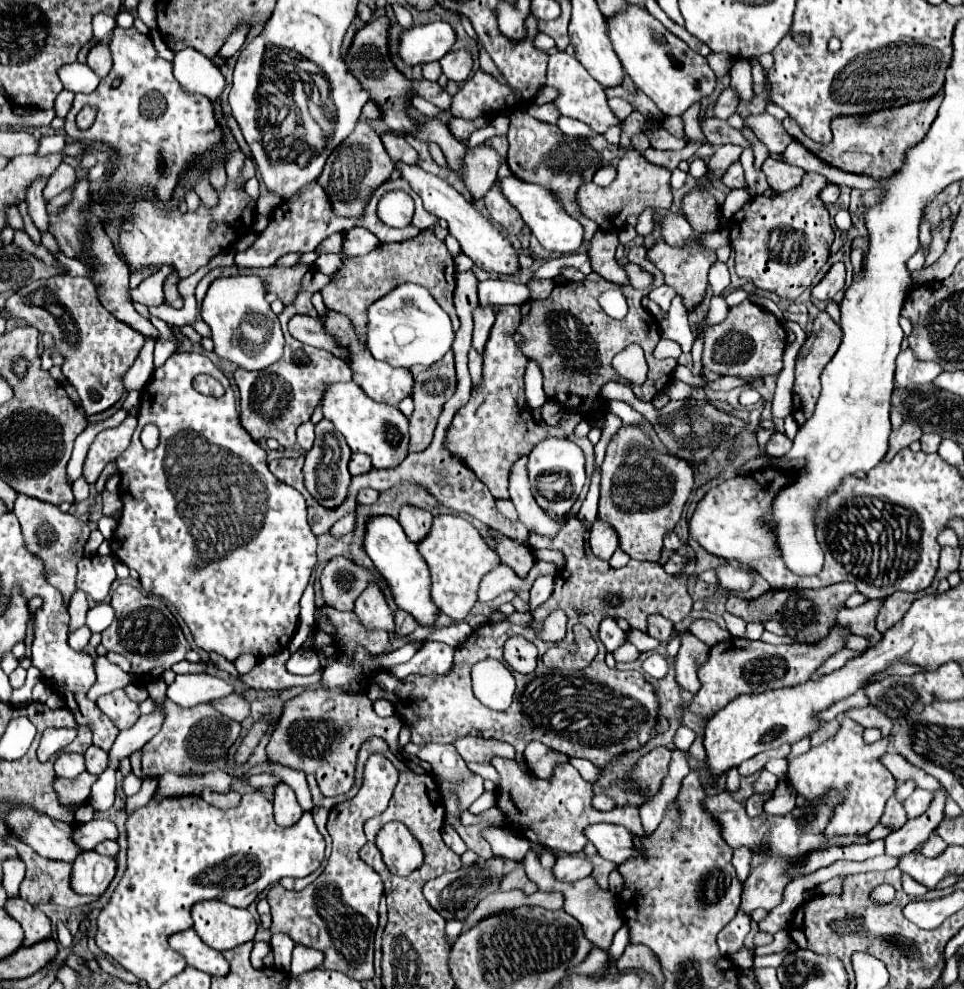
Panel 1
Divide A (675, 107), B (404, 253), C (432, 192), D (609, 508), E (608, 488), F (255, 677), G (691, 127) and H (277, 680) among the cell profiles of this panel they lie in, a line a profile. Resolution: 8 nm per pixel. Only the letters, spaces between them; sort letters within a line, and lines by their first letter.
A
B
C
D E
F H
G

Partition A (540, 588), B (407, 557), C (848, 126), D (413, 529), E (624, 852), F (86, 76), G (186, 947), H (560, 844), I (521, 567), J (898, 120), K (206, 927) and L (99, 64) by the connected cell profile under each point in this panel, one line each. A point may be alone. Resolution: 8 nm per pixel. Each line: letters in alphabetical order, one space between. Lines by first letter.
A
B
C J
D
E
F
G
H
I
K
L

